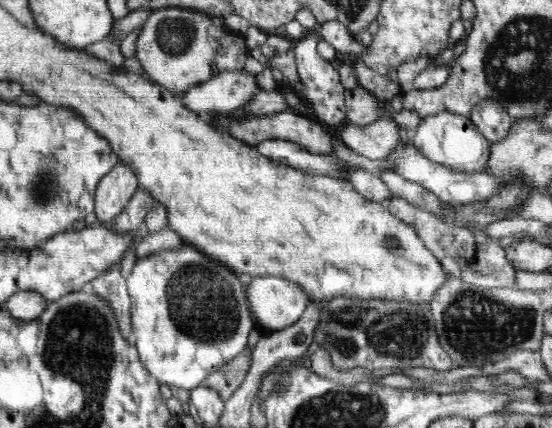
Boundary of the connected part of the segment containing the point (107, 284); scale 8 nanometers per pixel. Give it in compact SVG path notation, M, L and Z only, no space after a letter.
M120 263L112 264L102 275L93 279L92 283L88 283L86 290L96 290L97 295L109 299L116 310L120 332L130 342L134 342L130 325L131 298L127 288L127 279L120 274Z

